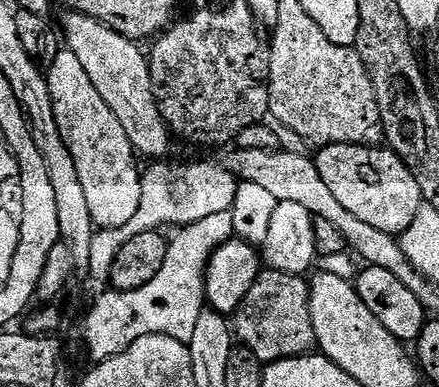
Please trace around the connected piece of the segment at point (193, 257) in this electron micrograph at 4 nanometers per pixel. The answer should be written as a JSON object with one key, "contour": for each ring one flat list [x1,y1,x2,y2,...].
{"contour":[[207,212,204,219,191,225,181,226,178,233,168,241,168,255,164,255,164,267,156,274,152,283,136,287,136,291,119,293,109,291,94,301,94,306,86,313,86,349,91,362,107,361,124,352,136,339,144,335,168,335,177,341,189,343,196,322,200,320,206,299,206,268,210,257,225,241,235,236,233,215]]}

